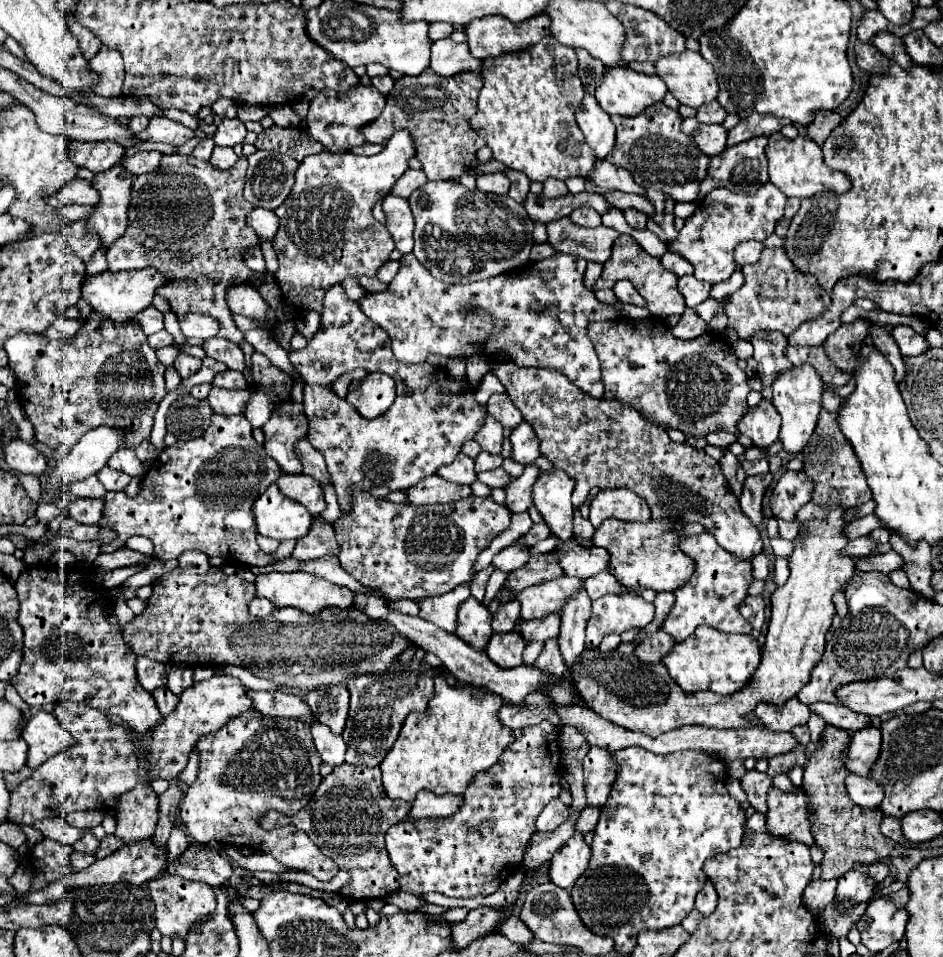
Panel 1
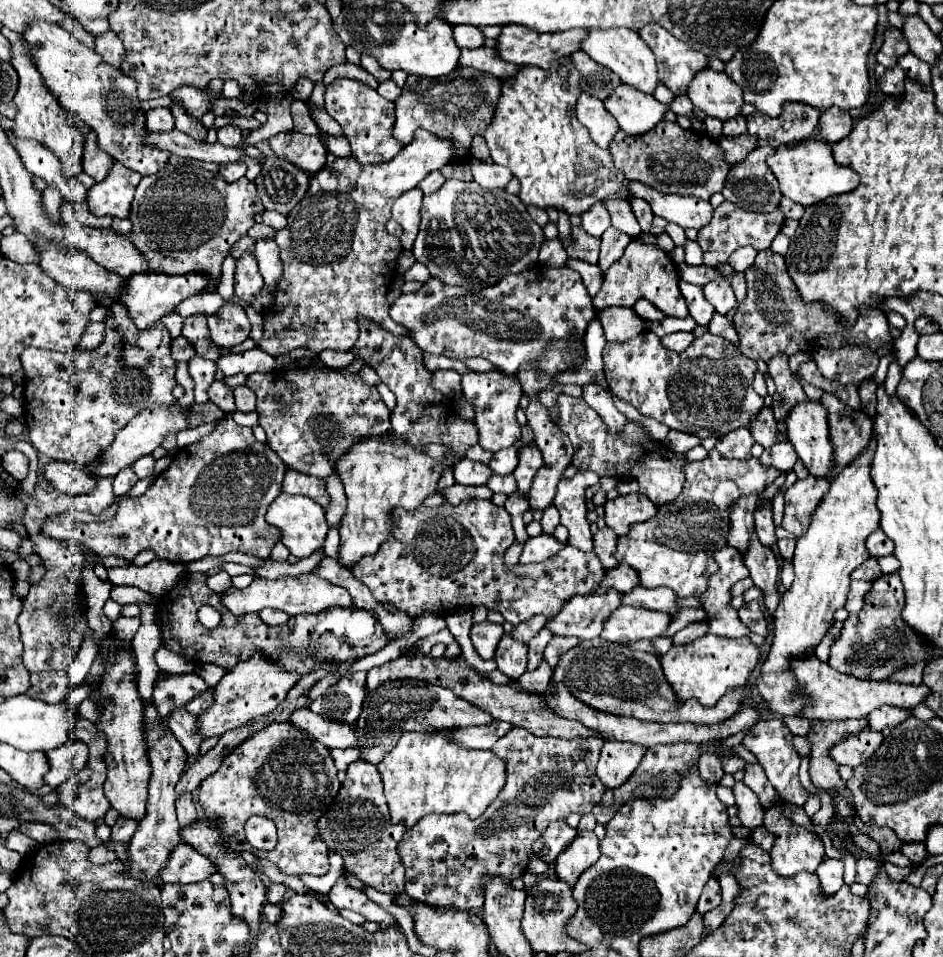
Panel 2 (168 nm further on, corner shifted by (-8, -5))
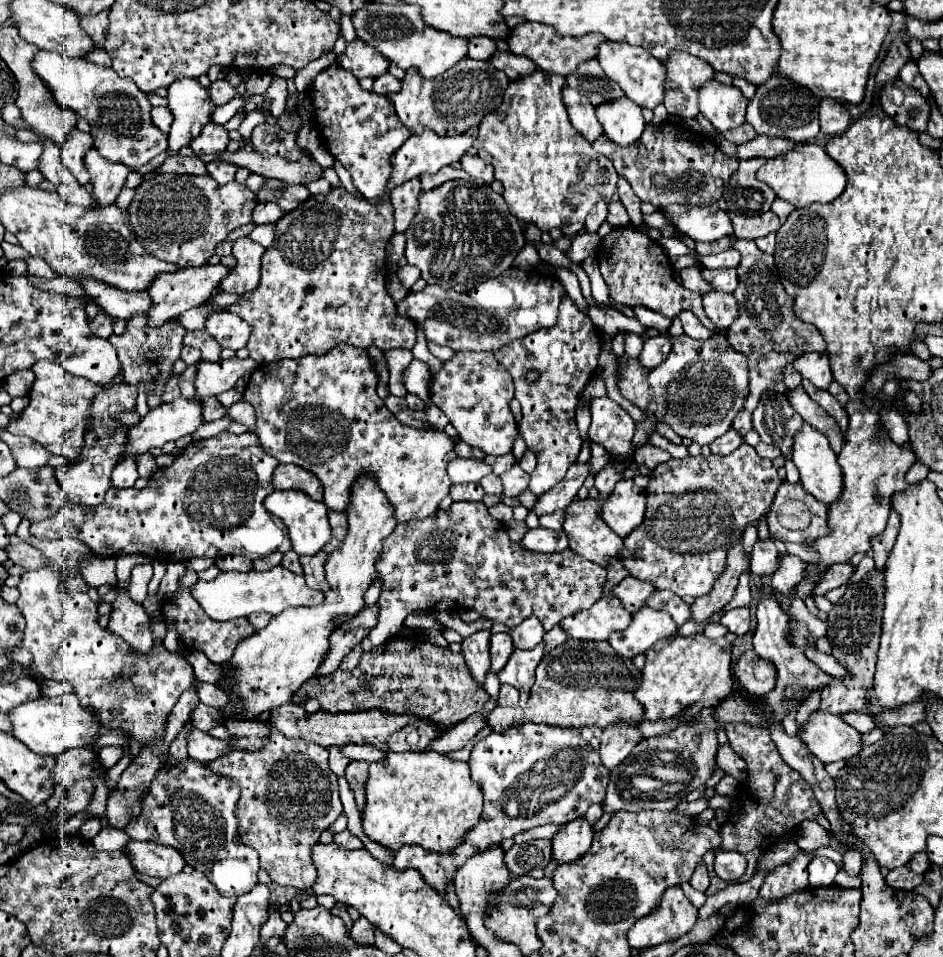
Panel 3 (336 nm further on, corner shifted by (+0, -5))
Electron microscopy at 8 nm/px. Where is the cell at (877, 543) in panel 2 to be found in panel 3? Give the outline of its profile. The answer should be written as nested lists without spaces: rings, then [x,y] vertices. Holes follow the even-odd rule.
[[[890,513],[886,529],[880,535],[870,539],[870,547],[874,551],[875,567],[878,570],[884,567],[884,557],[888,557],[888,553],[890,553],[894,541],[896,541],[898,527],[900,527],[900,519],[896,517],[896,513]]]

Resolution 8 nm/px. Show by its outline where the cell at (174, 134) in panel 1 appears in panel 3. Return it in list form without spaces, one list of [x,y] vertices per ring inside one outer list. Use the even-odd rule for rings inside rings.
[[[180,79],[168,87],[168,109],[174,115],[168,133],[168,149],[176,153],[180,147],[196,139],[210,121],[214,105],[208,105],[208,91],[194,79]]]

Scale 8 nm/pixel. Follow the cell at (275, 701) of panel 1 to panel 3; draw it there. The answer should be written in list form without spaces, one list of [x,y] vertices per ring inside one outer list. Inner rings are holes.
[[[348,743],[342,745],[340,751],[350,757],[352,761],[366,761],[366,763],[374,763],[374,761],[384,761],[384,751],[376,749],[374,745],[356,745],[356,743]]]

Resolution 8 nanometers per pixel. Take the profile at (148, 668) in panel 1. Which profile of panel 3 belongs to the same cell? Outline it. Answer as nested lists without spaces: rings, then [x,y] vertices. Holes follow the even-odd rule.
[[[198,683],[196,695],[204,705],[210,705],[214,709],[220,709],[220,705],[224,705],[224,699],[226,699],[224,693],[216,685],[210,685],[210,683]]]

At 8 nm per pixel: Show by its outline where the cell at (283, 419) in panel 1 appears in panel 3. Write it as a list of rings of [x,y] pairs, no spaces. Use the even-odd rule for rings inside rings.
[[[336,345],[336,349],[332,349],[332,353],[328,353],[326,357],[300,357],[300,359],[288,359],[288,361],[276,361],[276,365],[260,365],[252,375],[250,375],[250,381],[246,385],[246,391],[244,391],[244,401],[248,401],[252,407],[254,407],[254,413],[256,413],[256,425],[254,425],[254,433],[262,445],[262,449],[266,453],[270,453],[272,457],[276,457],[280,463],[294,463],[310,473],[314,473],[322,487],[324,487],[324,495],[328,497],[328,507],[330,509],[336,509],[336,511],[344,511],[348,501],[350,501],[350,487],[352,483],[364,475],[364,473],[370,473],[378,479],[380,487],[384,489],[386,497],[392,501],[392,505],[396,507],[396,519],[400,523],[404,521],[410,521],[410,519],[424,519],[428,515],[432,515],[436,509],[438,509],[438,503],[448,495],[448,489],[450,489],[450,479],[448,479],[448,473],[446,473],[446,465],[456,457],[454,453],[454,441],[444,433],[444,431],[434,431],[434,429],[428,429],[428,431],[418,431],[418,429],[412,429],[412,427],[406,427],[402,425],[390,411],[388,407],[384,405],[384,401],[378,397],[376,393],[376,385],[378,385],[378,379],[376,379],[376,373],[370,369],[370,357],[368,353],[364,353],[362,349],[358,347],[348,347],[348,345]]]

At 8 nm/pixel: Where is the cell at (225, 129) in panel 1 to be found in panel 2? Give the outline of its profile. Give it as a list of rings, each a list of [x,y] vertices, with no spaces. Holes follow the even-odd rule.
[[[224,125],[218,129],[218,141],[228,147],[238,147],[242,143],[242,129],[236,125]]]

